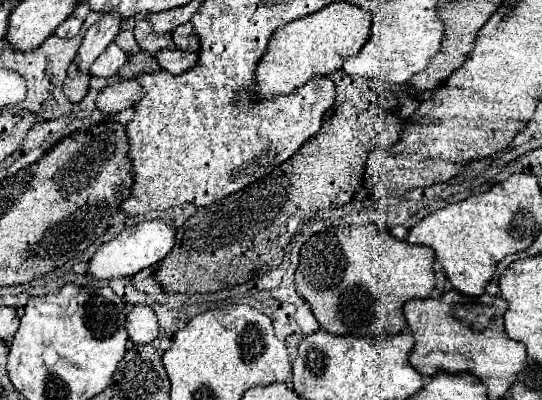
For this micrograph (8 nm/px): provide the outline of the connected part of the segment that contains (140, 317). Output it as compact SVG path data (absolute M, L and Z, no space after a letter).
M134 306L126 318L132 344L150 344L158 336L158 318L150 306Z

